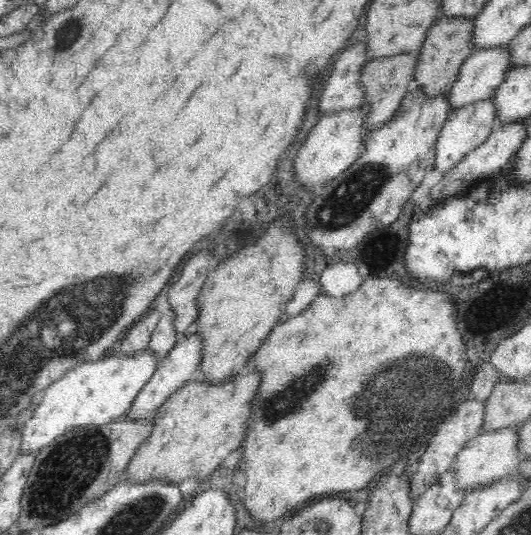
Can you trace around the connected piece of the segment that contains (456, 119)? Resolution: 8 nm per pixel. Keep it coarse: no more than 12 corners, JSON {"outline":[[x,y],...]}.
{"outline":[[491,99],[448,113],[433,169],[411,193],[420,207],[446,170],[495,129]]}

